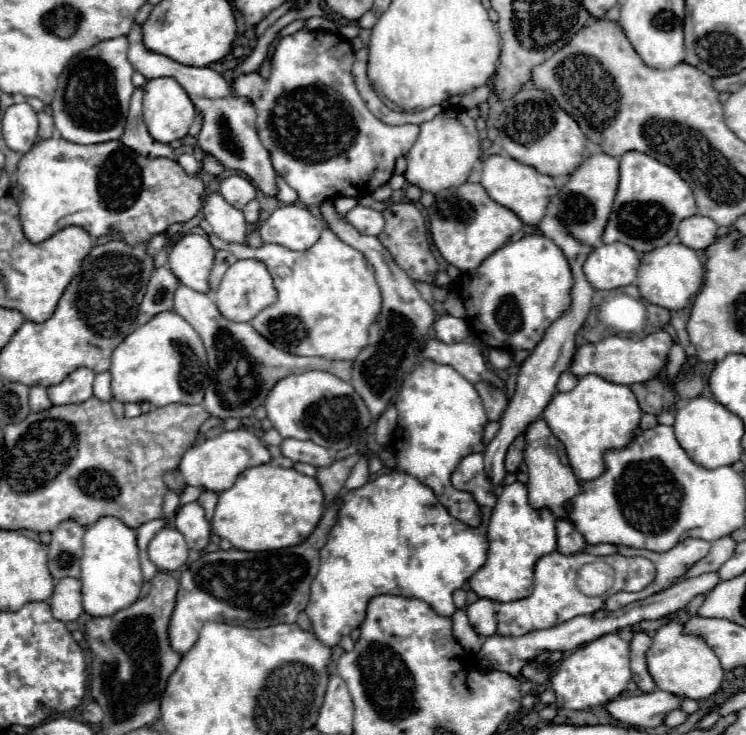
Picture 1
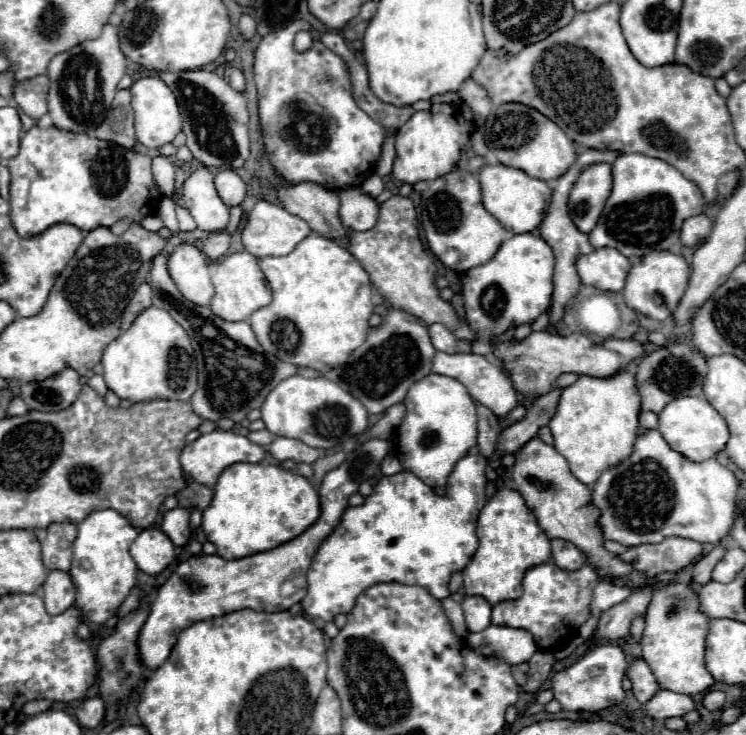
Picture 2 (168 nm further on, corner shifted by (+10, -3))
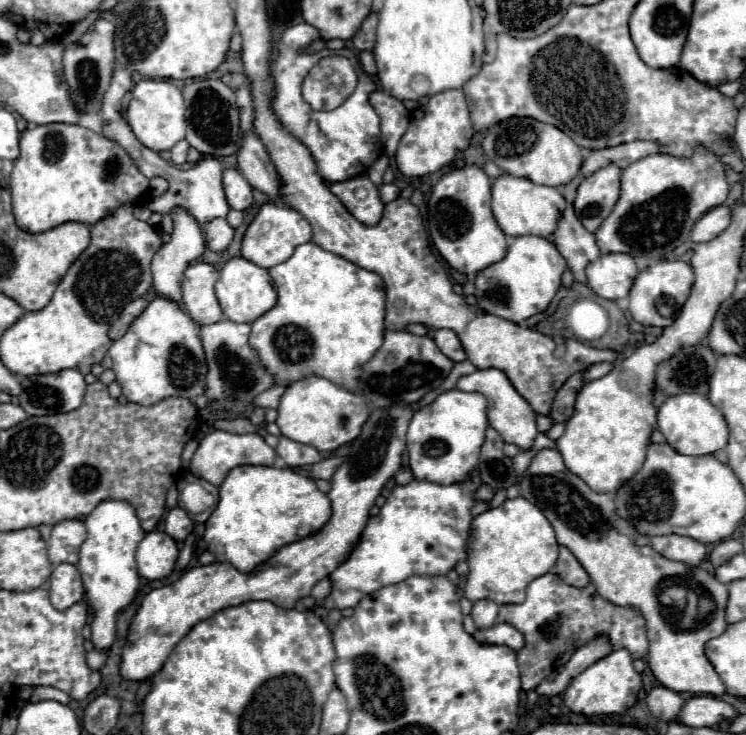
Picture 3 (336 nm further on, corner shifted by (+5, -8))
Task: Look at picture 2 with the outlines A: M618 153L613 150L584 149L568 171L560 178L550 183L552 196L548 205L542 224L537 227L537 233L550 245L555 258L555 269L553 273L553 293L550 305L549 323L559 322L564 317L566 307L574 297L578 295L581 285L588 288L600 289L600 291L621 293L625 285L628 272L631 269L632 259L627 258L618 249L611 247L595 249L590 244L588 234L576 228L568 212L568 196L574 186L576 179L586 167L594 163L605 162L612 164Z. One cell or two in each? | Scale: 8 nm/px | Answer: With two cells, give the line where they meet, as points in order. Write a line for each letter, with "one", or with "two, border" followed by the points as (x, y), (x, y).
A: two, border (594, 250), (582, 254), (575, 261), (574, 266), (579, 281), (582, 284)

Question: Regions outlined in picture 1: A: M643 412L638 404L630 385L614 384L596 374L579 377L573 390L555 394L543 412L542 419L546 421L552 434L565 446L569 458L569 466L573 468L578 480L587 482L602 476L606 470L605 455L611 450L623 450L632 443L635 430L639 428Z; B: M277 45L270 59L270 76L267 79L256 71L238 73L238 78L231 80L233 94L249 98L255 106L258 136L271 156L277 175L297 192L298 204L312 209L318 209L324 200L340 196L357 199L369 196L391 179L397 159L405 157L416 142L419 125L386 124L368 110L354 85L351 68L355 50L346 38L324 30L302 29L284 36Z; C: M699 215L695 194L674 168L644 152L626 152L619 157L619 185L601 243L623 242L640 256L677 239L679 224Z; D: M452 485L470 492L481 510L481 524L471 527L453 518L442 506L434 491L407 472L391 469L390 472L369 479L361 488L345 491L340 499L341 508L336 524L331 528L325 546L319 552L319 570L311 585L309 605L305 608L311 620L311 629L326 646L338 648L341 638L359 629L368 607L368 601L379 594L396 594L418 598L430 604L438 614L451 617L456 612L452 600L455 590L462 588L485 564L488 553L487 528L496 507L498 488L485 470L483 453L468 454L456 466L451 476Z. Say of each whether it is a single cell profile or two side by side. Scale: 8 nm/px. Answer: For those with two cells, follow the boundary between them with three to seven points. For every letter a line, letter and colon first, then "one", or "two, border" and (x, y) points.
A: one
B: one
C: one
D: one

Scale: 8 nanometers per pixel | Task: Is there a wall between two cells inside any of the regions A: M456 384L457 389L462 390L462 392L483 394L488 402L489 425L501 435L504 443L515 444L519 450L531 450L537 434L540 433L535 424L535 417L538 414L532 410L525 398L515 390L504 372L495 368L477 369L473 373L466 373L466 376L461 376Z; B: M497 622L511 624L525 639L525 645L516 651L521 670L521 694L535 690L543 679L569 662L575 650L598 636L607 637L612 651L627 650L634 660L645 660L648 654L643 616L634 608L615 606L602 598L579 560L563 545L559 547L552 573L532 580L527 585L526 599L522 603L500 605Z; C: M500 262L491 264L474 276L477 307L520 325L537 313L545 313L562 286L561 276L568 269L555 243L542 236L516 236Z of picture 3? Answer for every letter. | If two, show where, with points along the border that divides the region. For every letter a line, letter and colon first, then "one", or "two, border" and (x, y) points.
A: one
B: two, border (552, 573), (556, 573), (573, 586), (584, 586), (590, 583)
C: one

